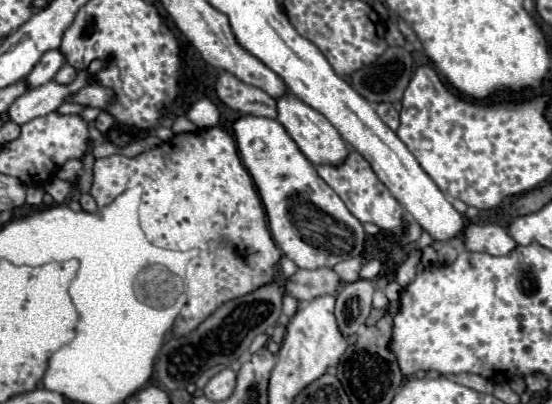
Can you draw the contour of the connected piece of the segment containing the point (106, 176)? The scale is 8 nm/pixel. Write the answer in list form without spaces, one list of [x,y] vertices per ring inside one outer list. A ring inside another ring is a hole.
[[[209,127],[193,133],[183,133],[137,157],[111,155],[93,163],[93,185],[89,193],[93,195],[99,207],[109,205],[115,197],[119,197],[125,189],[133,185],[143,185],[145,189],[139,209],[139,221],[151,245],[173,251],[201,251],[191,261],[191,269],[187,271],[187,303],[183,305],[173,325],[173,337],[189,335],[223,303],[249,295],[259,287],[271,285],[275,281],[283,253],[271,239],[263,203],[259,199],[259,193],[255,191],[249,171],[239,159],[235,139],[229,131],[225,131],[223,127]]]

